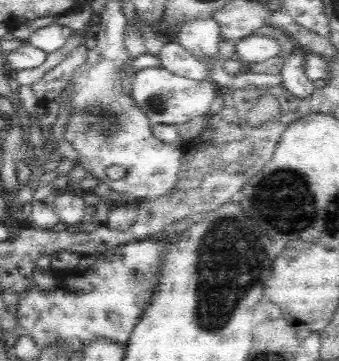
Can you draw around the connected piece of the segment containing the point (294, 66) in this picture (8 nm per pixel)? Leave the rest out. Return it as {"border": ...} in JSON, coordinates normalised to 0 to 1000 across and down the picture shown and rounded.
{"border":[[[873,130],[864,147],[844,158],[829,194],[835,244],[882,277],[914,269],[932,247],[926,227],[909,222],[897,199],[897,169],[903,155]]]}

